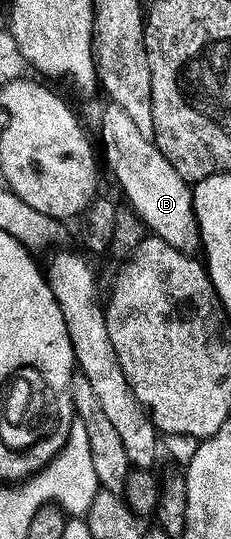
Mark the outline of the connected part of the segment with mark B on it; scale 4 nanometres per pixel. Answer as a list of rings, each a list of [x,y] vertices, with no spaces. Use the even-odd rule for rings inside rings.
[[[108,105],[104,116],[100,119],[100,129],[100,135],[104,138],[108,163],[116,170],[116,179],[129,199],[127,202],[139,215],[140,220],[144,222],[145,228],[155,238],[166,241],[183,255],[195,256],[201,250],[202,244],[200,242],[200,227],[196,224],[196,210],[192,204],[194,191],[188,180],[183,179],[177,173],[174,165],[170,165],[170,161],[166,161],[166,157],[158,150],[152,139],[144,139],[142,133],[138,133],[138,125],[134,125],[134,121],[130,121],[130,113],[126,113],[126,109]]]

